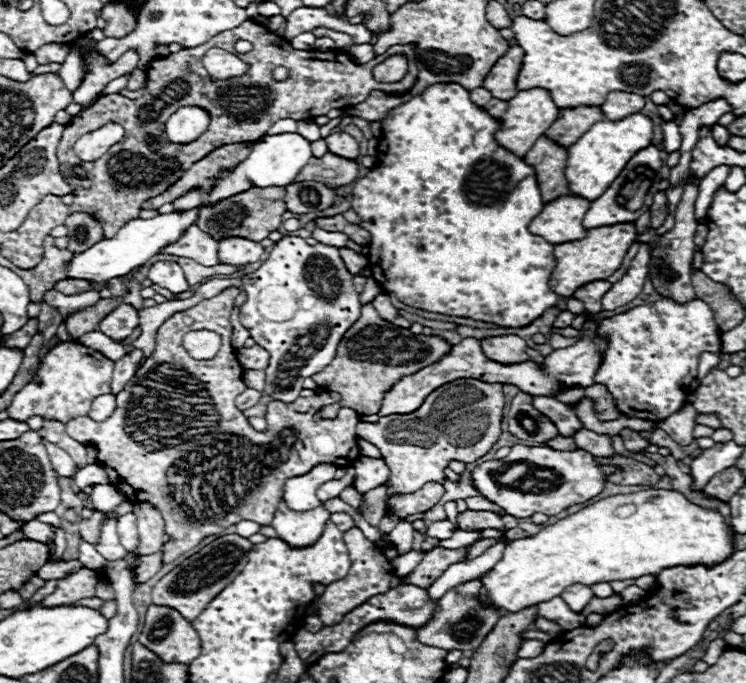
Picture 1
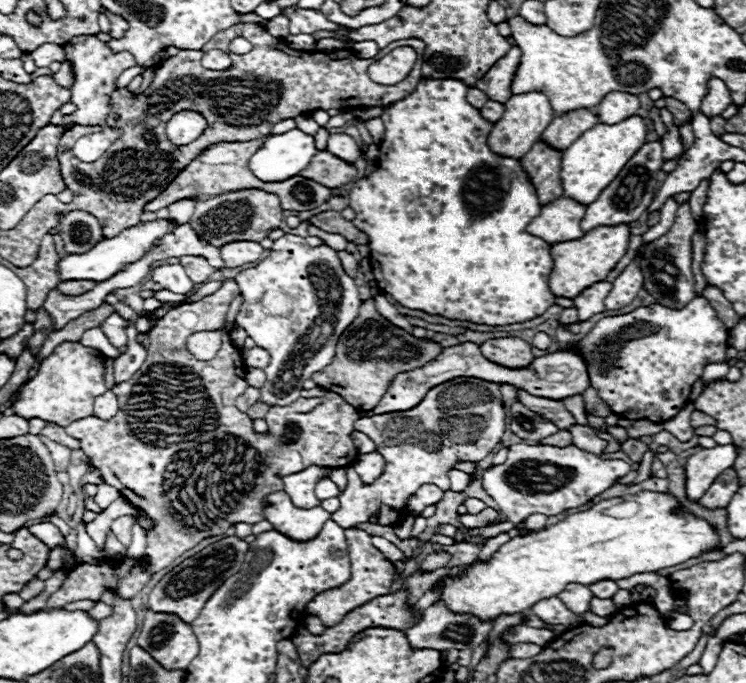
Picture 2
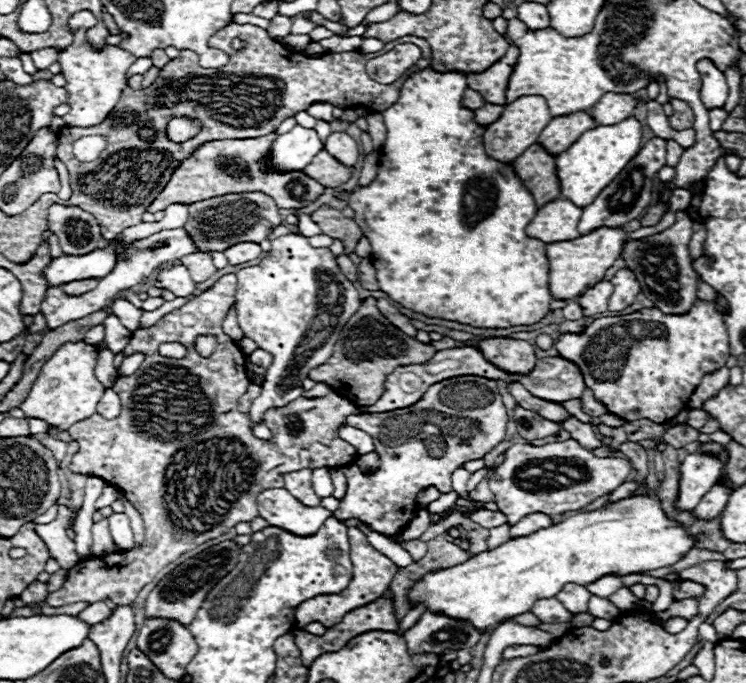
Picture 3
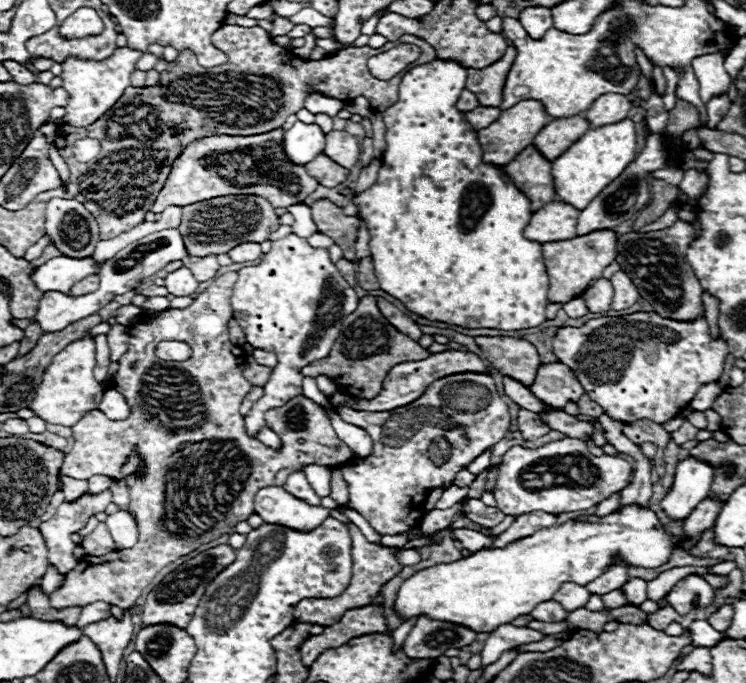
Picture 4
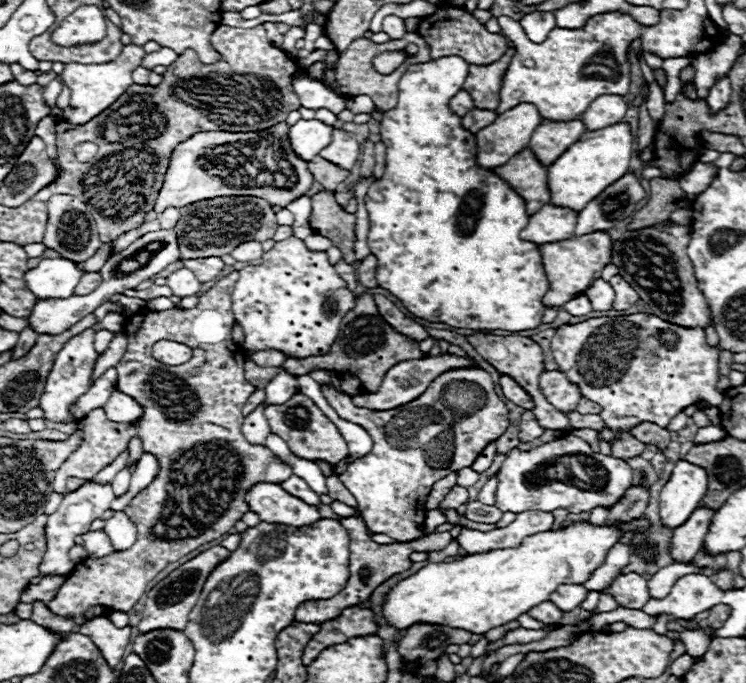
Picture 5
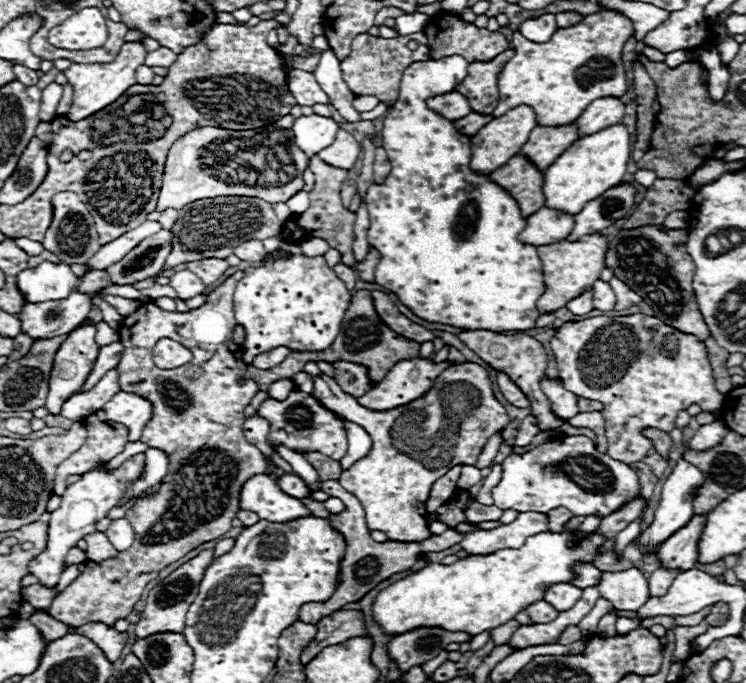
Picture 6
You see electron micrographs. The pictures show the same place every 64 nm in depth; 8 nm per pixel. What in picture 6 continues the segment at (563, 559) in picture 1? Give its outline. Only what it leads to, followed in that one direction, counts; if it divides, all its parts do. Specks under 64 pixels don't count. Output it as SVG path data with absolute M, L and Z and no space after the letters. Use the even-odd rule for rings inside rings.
M540 532L536 536L530 536L526 540L526 544L520 548L506 548L506 550L498 550L494 554L486 554L486 556L468 556L468 558L462 558L448 566L428 564L426 568L384 588L372 604L372 618L378 624L378 628L382 630L382 634L388 634L388 636L398 636L408 630L422 628L422 626L424 628L444 628L448 632L466 632L470 636L486 632L486 630L494 630L496 626L512 620L522 608L530 606L532 602L542 600L544 590L550 584L570 582L572 580L572 572L570 572L572 562L574 560L594 560L594 556L598 554L596 546L600 546L600 542L604 542L602 534L588 534L578 548L570 550L566 546L570 536L572 536L572 532L562 532L562 534Z

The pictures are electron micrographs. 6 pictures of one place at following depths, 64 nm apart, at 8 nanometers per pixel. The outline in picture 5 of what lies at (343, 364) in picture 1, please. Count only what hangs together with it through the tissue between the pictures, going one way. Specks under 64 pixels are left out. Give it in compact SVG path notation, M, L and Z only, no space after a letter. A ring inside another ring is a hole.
M360 294L356 298L356 306L344 316L342 320L342 326L340 326L340 334L336 338L336 342L332 344L330 352L324 354L324 356L312 356L312 358L304 358L304 360L296 360L296 358L288 358L282 366L278 368L262 368L262 366L256 366L250 358L246 360L244 364L244 374L248 378L248 382L252 382L256 388L264 390L266 384L282 370L288 370L290 374L294 376L300 376L300 374L308 374L312 368L328 368L328 370L334 370L334 372L344 372L344 370L356 370L360 380L362 380L362 386L366 392L374 392L378 390L378 386L382 384L382 378L384 374L398 362L402 360L416 360L416 358L422 358L424 354L420 352L418 348L418 342L410 340L408 336L402 336L398 332L392 330L392 326L380 316L378 308L376 308L376 302L374 302L374 296L372 294Z

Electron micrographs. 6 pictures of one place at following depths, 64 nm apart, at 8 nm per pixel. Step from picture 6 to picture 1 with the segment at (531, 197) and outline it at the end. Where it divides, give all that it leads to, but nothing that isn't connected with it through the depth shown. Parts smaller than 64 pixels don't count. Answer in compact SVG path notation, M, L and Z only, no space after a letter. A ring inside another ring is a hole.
M540 138L532 150L524 156L524 162L534 168L536 182L542 192L544 202L552 202L568 194L568 182L564 178L568 152L550 138Z

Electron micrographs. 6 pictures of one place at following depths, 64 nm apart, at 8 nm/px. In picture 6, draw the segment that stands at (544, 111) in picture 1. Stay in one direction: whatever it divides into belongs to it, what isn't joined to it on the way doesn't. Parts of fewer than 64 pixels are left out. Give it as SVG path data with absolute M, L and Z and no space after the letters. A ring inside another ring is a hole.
M516 106L508 110L504 116L494 118L484 128L478 130L478 134L472 136L472 172L476 174L490 174L496 168L504 166L512 156L520 152L520 148L526 144L532 128L536 128L536 114L530 106Z

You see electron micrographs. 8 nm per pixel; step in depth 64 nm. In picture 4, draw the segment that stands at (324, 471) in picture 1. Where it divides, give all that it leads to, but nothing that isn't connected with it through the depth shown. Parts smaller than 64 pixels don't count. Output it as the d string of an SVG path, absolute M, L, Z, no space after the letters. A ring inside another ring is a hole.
M292 472L282 488L288 490L290 494L296 494L296 498L300 498L300 500L304 500L308 504L320 504L320 498L310 488L310 484L308 484L308 480L306 480L306 476L302 472Z

